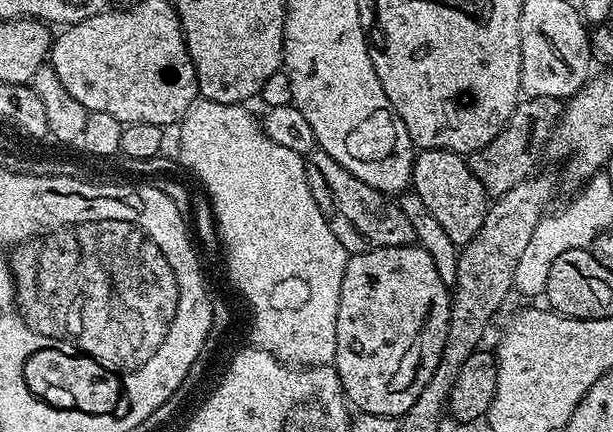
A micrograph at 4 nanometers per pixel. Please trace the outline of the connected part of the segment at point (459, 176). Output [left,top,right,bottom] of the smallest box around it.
[412,149,488,245]

